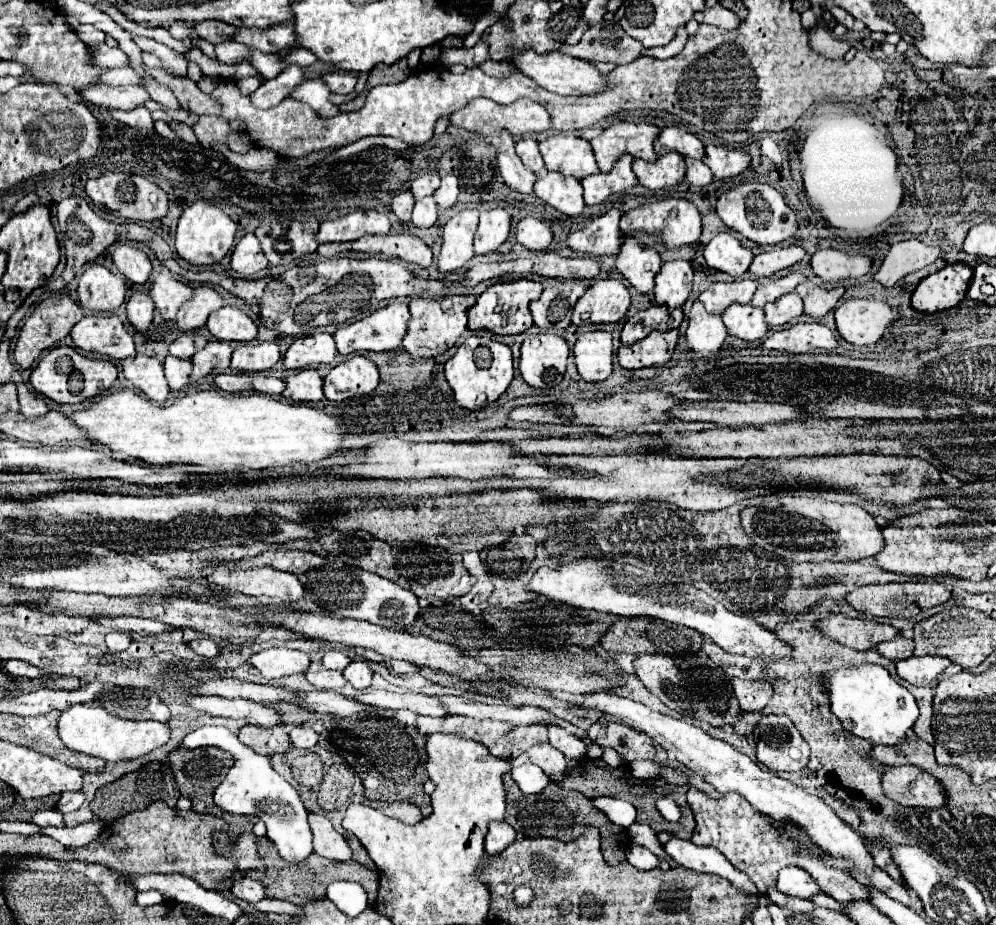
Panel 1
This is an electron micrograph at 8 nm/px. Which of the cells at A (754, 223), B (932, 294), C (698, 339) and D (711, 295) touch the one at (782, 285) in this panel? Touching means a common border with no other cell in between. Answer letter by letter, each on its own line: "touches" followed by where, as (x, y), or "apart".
A: apart
B: apart
C: apart
D: touches (755, 290)

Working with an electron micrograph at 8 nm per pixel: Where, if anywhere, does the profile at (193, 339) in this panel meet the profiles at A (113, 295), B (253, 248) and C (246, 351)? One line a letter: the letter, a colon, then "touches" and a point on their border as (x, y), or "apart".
A: apart
B: apart
C: apart

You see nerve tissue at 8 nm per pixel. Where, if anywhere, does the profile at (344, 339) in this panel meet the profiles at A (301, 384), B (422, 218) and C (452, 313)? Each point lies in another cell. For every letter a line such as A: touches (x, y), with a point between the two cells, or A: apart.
A: apart
B: apart
C: touches (406, 325)

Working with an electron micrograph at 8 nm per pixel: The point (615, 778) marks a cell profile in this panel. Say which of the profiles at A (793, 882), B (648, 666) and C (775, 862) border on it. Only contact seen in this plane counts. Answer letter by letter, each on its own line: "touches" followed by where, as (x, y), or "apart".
A: apart
B: apart
C: touches (691, 812)

